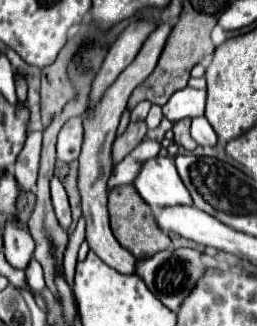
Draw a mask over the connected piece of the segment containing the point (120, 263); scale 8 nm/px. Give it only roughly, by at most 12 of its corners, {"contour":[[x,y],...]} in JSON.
{"contour":[[170,25],[82,115],[78,193],[86,243],[106,265],[134,273],[112,235],[106,195],[112,143],[130,93],[152,73]]}

